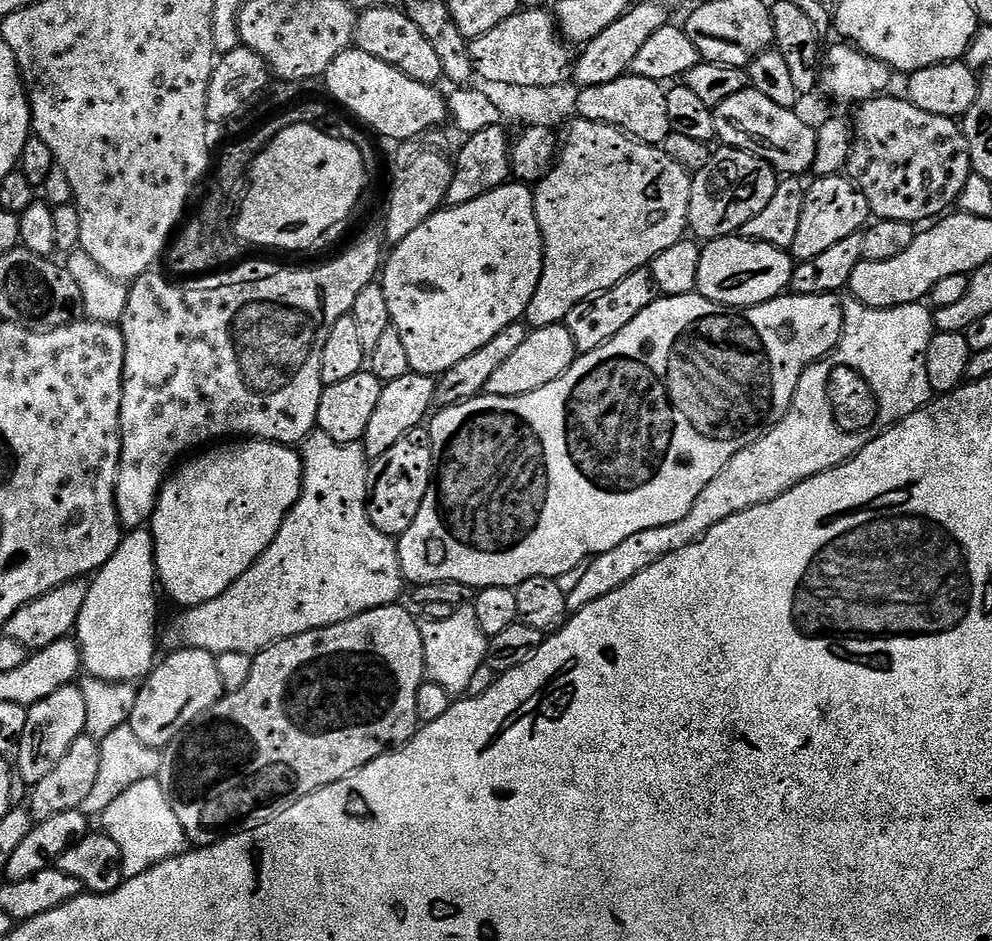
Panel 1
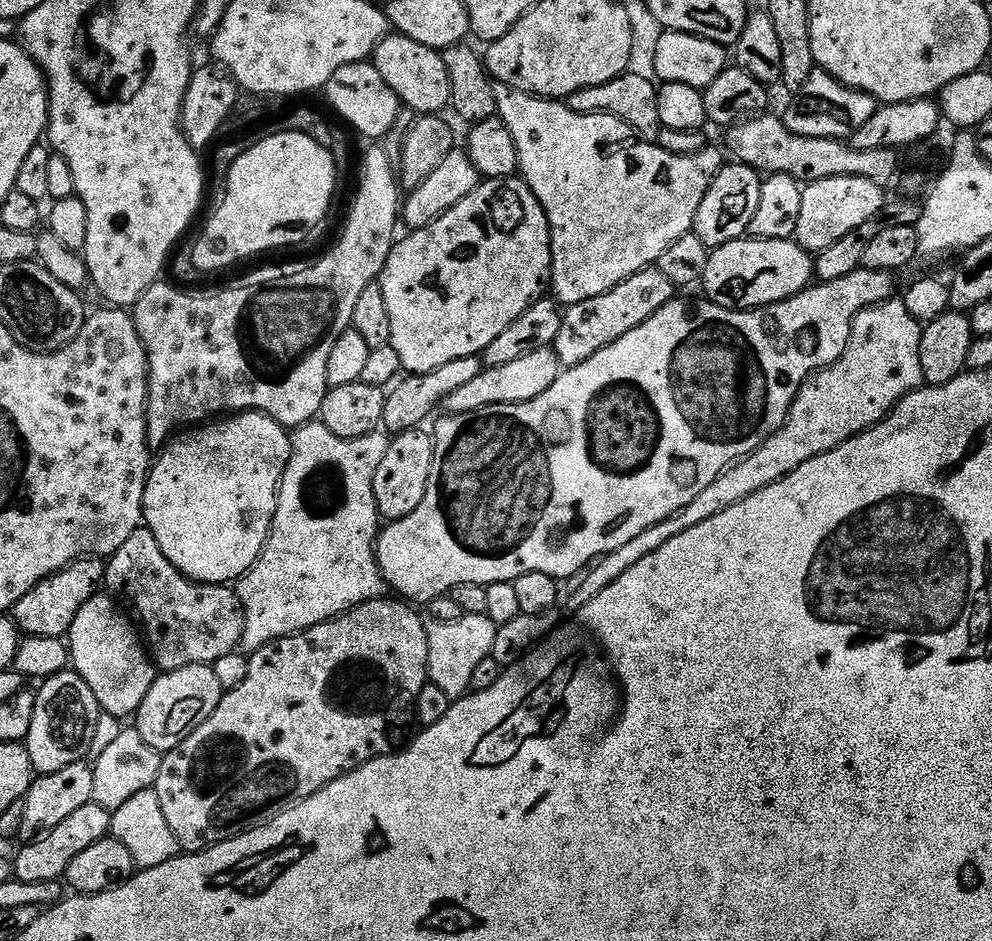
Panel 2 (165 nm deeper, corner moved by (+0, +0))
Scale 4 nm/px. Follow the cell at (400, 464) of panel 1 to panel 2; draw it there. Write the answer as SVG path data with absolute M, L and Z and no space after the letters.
M424 430L399 433L389 443L386 458L378 462L378 474L374 474L374 498L376 508L385 521L404 520L418 506L422 506L422 498L426 498L426 486L430 482L434 450L433 437Z

